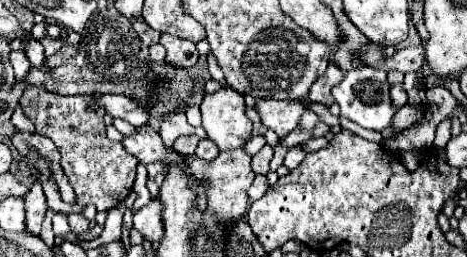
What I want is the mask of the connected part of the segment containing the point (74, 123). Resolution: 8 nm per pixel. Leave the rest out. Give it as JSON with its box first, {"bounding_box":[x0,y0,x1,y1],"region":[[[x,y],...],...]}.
{"bounding_box":[19,85,137,211],"region":[[[29,85],[23,91],[19,105],[23,113],[33,121],[37,133],[49,137],[61,151],[61,167],[77,193],[77,203],[93,203],[97,211],[109,211],[131,193],[129,187],[133,187],[135,181],[137,159],[131,153],[127,153],[123,143],[115,143],[105,135],[105,111],[89,111],[89,101],[91,97],[87,95],[69,97],[51,93],[39,85]]]}

